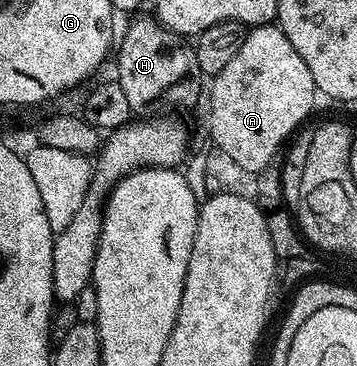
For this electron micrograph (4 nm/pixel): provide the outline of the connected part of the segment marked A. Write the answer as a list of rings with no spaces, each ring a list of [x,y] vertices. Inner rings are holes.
[[[263,25],[251,27],[245,32],[243,44],[233,54],[232,61],[209,80],[208,99],[209,95],[210,143],[228,153],[241,168],[257,173],[275,162],[287,140],[305,124],[302,122],[305,121],[306,114],[314,107],[316,88],[312,81],[312,73],[308,73],[308,65],[304,65],[300,53],[292,49],[292,41],[284,37],[277,25]]]

